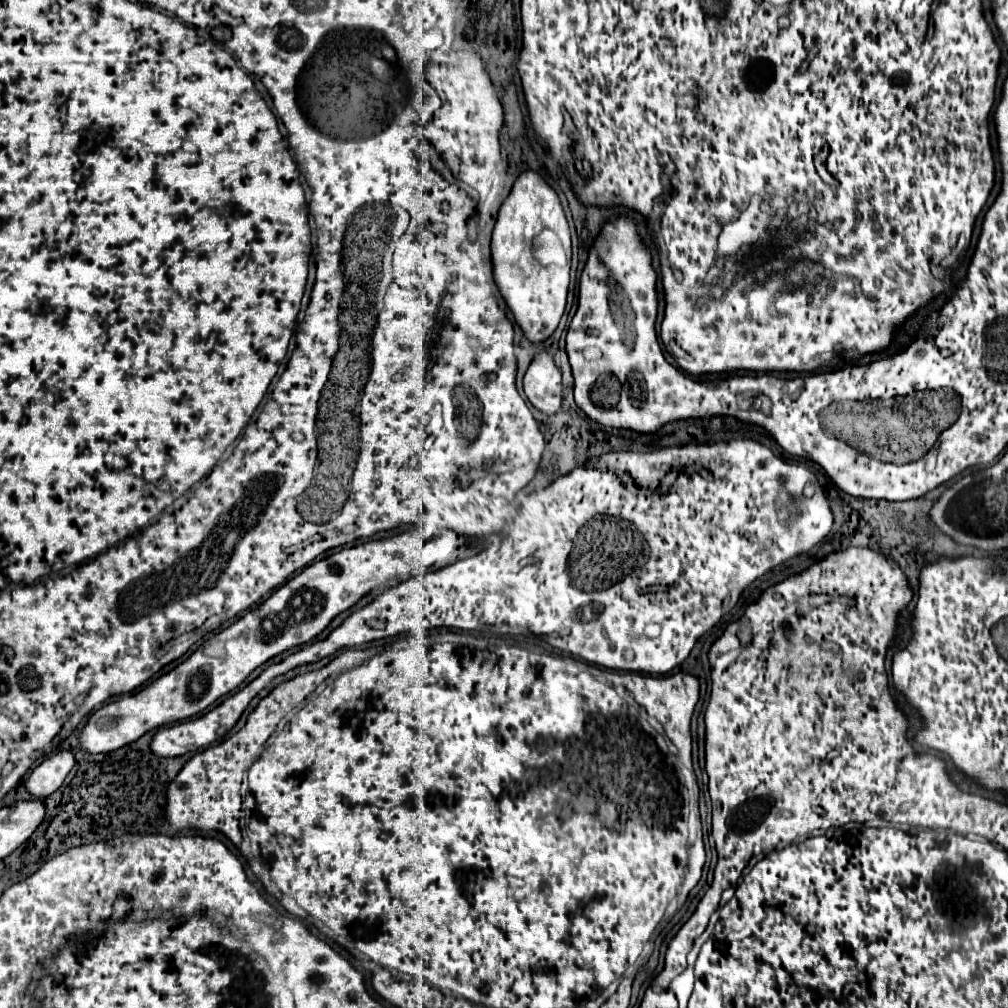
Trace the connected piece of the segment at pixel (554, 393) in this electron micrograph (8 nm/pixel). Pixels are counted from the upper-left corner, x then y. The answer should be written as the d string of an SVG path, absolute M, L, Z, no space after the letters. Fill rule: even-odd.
M548 352L538 354L526 376L524 376L524 394L530 404L542 414L556 414L562 402L562 374L554 364L554 356Z

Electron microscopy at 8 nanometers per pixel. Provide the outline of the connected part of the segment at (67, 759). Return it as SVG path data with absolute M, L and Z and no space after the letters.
M62 750L58 754L54 754L52 758L44 760L40 766L36 766L28 780L24 782L26 792L32 794L34 798L46 798L52 792L56 792L64 778L68 776L68 772L74 766L74 754L70 750Z

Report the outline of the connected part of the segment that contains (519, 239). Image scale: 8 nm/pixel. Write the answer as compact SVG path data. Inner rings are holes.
M532 170L522 172L500 208L498 222L492 236L492 264L494 264L494 282L514 314L514 320L522 328L524 336L530 342L548 340L564 314L568 284L570 284L570 264L564 266L544 266L534 256L534 238L542 230L552 230L558 234L566 258L570 262L570 230L566 216L562 212L556 192L544 182L544 178Z

